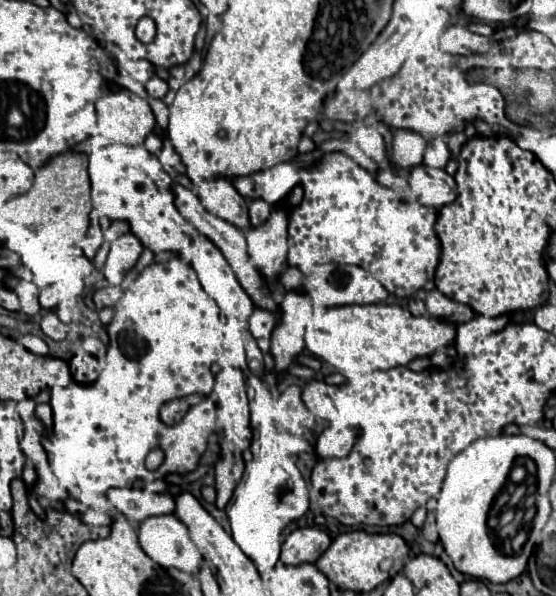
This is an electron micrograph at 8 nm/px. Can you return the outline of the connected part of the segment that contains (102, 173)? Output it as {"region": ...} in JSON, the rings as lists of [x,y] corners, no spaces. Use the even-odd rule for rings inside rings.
{"region":[[[106,145],[90,151],[88,155],[88,175],[92,185],[92,207],[108,217],[110,221],[124,219],[132,227],[132,235],[140,239],[140,243],[152,253],[172,251],[178,253],[184,261],[192,265],[198,273],[198,281],[202,289],[218,303],[224,315],[238,317],[246,321],[254,311],[254,301],[242,289],[236,279],[234,269],[222,255],[222,251],[204,235],[200,235],[174,207],[172,183],[176,181],[158,169],[158,158],[146,151],[144,145],[124,147],[124,145]]]}

